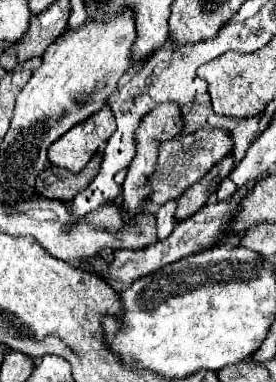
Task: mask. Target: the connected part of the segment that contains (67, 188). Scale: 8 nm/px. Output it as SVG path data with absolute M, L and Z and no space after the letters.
M98 154L78 174L72 174L64 168L48 166L36 178L36 194L40 198L48 198L48 200L72 202L76 198L76 194L80 194L92 182L92 178L98 174L98 168L100 168Z

